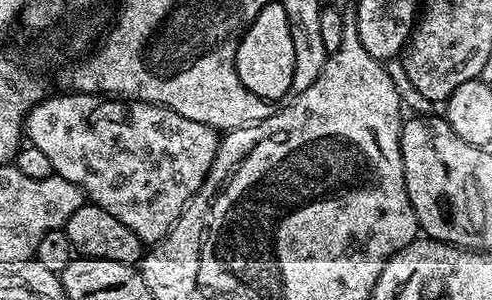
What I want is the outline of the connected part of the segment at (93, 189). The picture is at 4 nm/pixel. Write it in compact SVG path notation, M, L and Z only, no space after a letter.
M66 92L61 94L60 97L44 96L43 100L31 108L25 126L26 140L33 147L39 148L49 158L49 163L53 163L55 176L65 179L69 183L73 183L78 189L81 189L84 198L90 204L109 211L109 215L113 215L113 219L121 219L121 223L125 223L125 227L129 227L129 231L133 231L143 242L154 243L162 241L167 236L167 232L177 223L177 219L183 213L183 208L191 201L191 196L199 190L201 183L207 178L207 172L210 171L219 150L220 134L213 127L209 127L205 123L197 123L193 119L185 119L185 115L177 115L177 111L166 109L164 105L154 105L144 101L129 101L126 99L103 99L100 100L103 101L100 105L95 105L97 97L94 93Z

